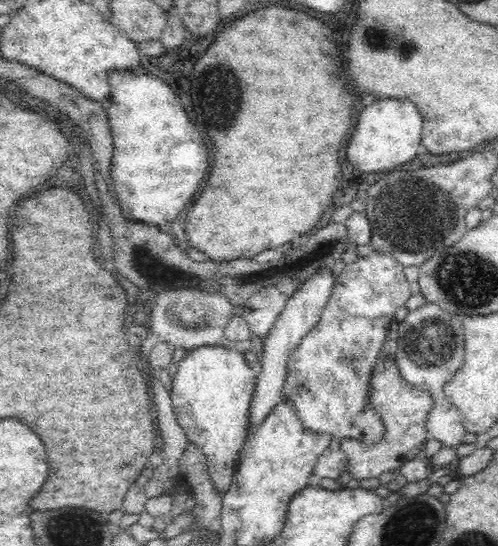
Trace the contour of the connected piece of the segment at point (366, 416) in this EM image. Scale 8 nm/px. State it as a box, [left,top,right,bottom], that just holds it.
[283,250,412,480]

